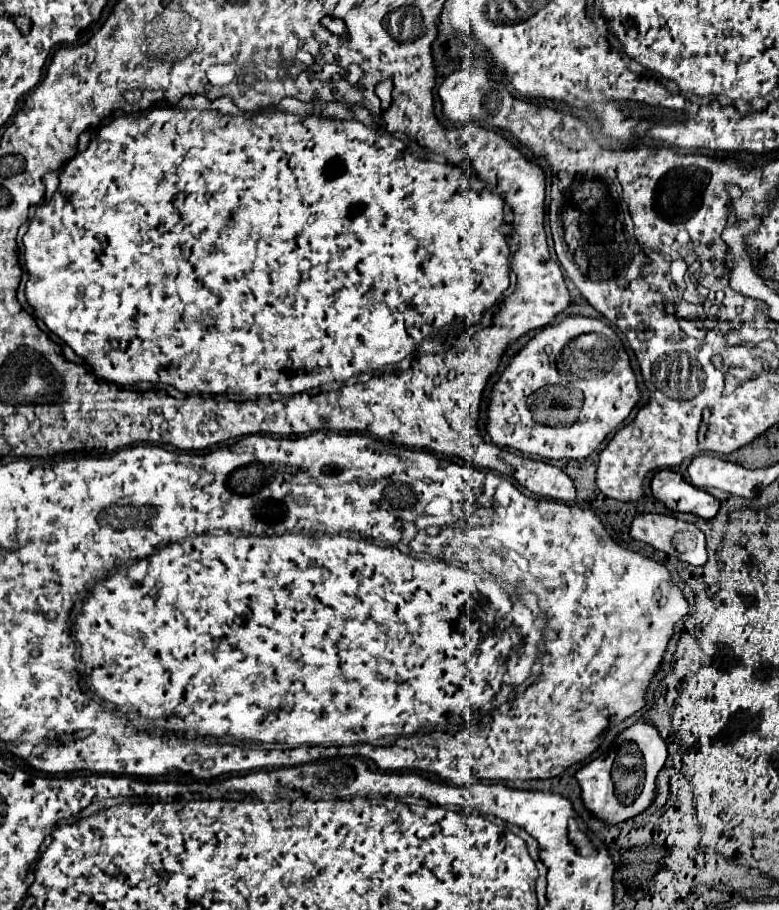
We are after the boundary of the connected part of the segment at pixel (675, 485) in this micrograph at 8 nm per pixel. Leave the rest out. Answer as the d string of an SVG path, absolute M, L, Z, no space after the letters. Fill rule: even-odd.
M661 469L653 477L651 491L671 511L693 513L703 519L713 519L719 511L719 499L715 499L709 491L687 483L681 473L671 469Z

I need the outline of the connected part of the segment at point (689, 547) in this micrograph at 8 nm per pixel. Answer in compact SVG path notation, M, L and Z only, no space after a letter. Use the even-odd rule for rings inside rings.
M637 515L631 523L631 537L689 565L699 567L707 563L705 535L701 533L701 529L671 515Z

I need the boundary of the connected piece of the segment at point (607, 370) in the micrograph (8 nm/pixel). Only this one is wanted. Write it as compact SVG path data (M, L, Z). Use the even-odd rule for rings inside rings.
M581 315L565 317L561 323L540 330L513 356L493 387L487 409L491 441L543 459L583 459L593 453L641 399L629 355L623 347L617 349L613 341L617 341L617 333L609 325ZM583 333L599 333L607 337L607 345L569 345L571 339Z

